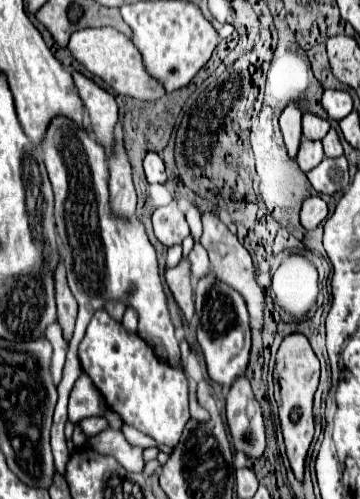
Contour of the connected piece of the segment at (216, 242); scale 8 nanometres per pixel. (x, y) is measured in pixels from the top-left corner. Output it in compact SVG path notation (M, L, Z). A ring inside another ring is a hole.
M208 211L208 213L202 213L202 225L204 225L204 233L200 237L200 243L204 245L204 249L208 251L210 255L210 265L212 265L212 271L216 273L216 277L220 281L224 281L226 285L230 285L232 289L236 289L246 305L248 305L248 313L250 313L250 319L254 321L260 321L260 325L264 323L264 291L258 287L256 283L256 277L254 277L254 265L252 265L252 259L250 259L250 253L244 249L244 245L238 241L236 235L232 235L228 231L228 227L218 219L218 215L214 211Z

